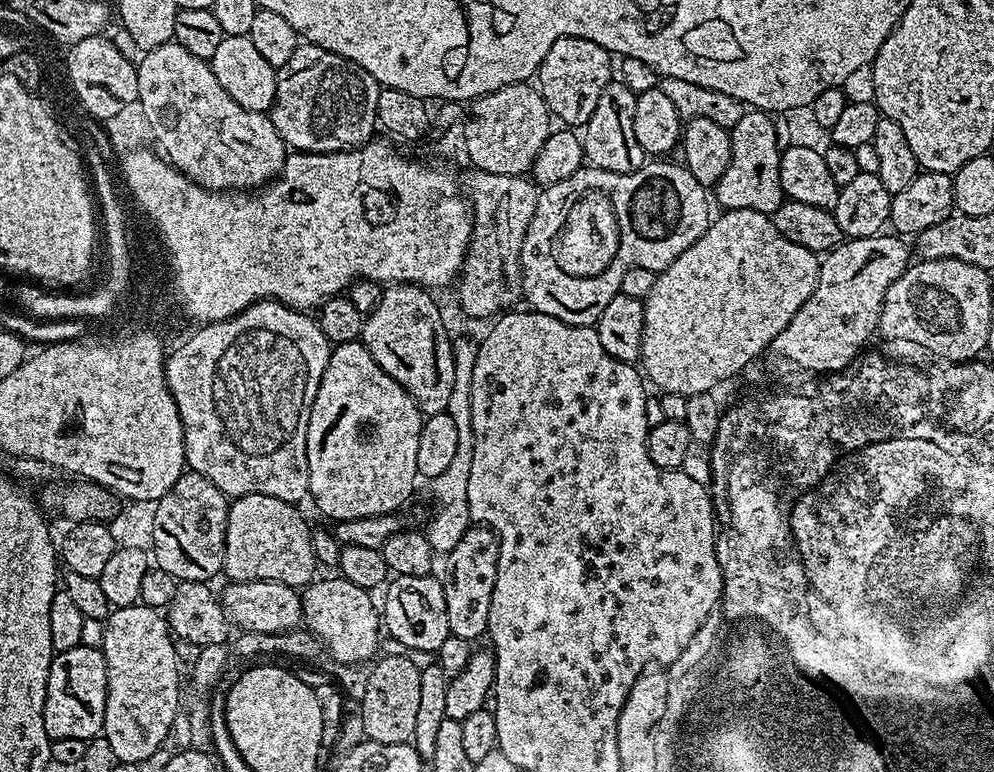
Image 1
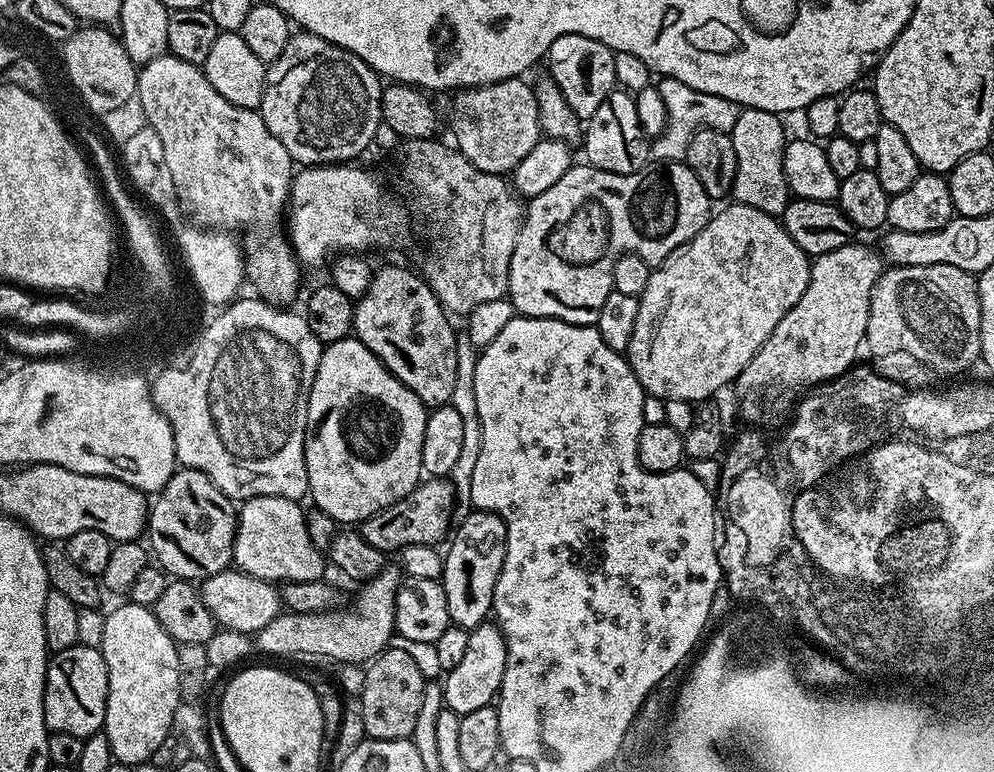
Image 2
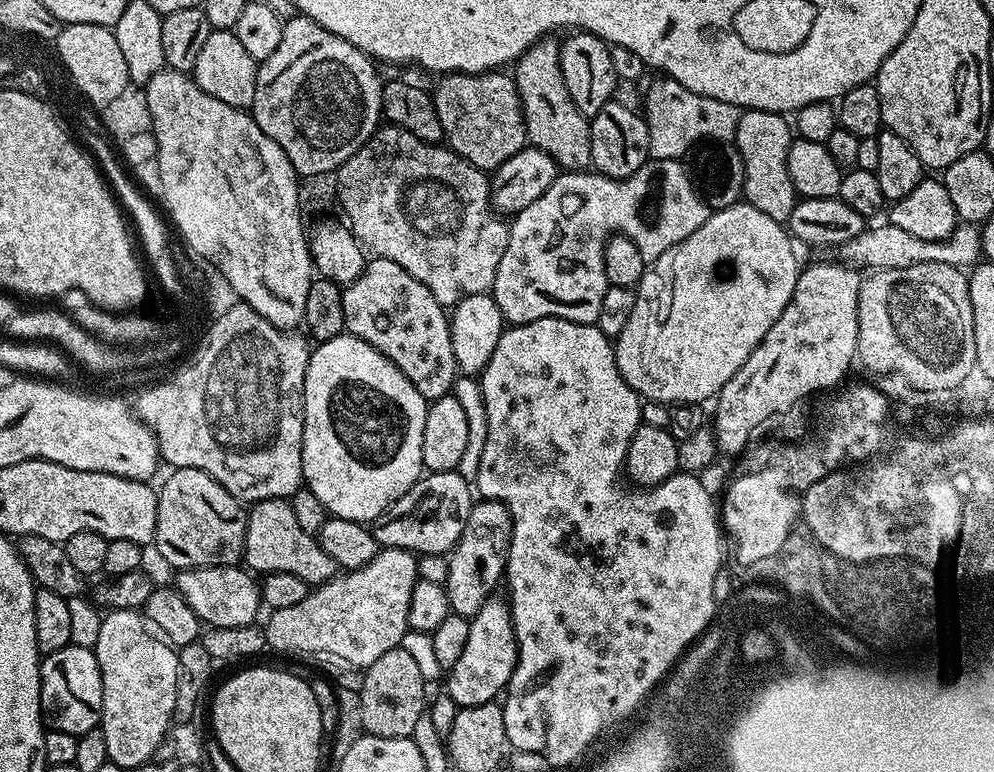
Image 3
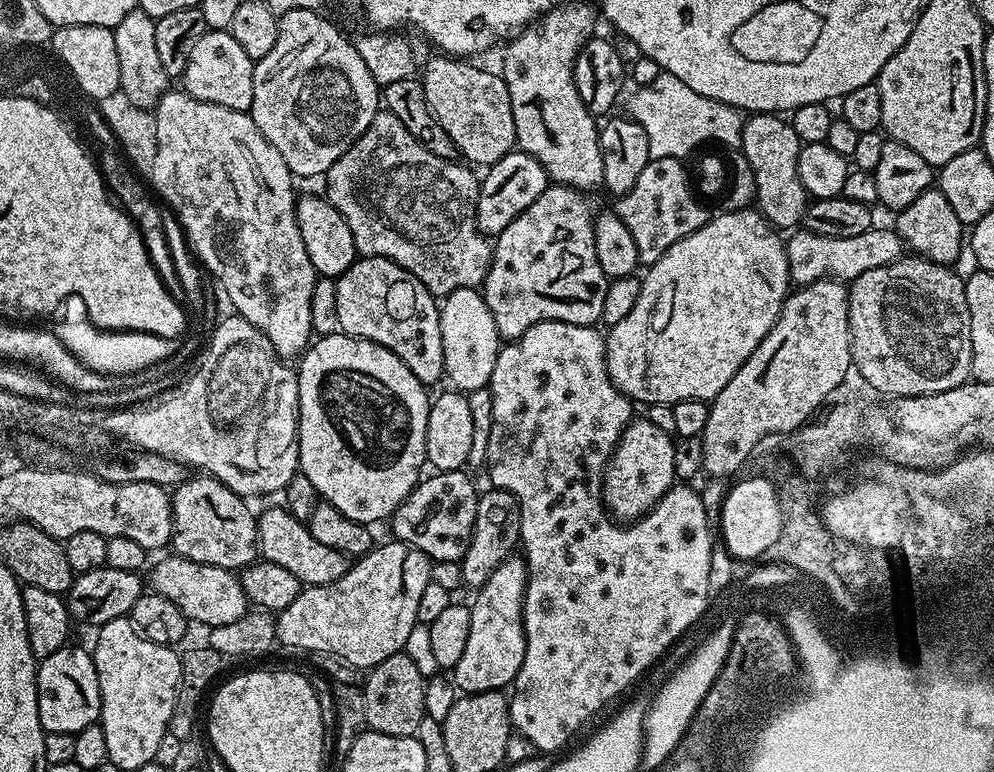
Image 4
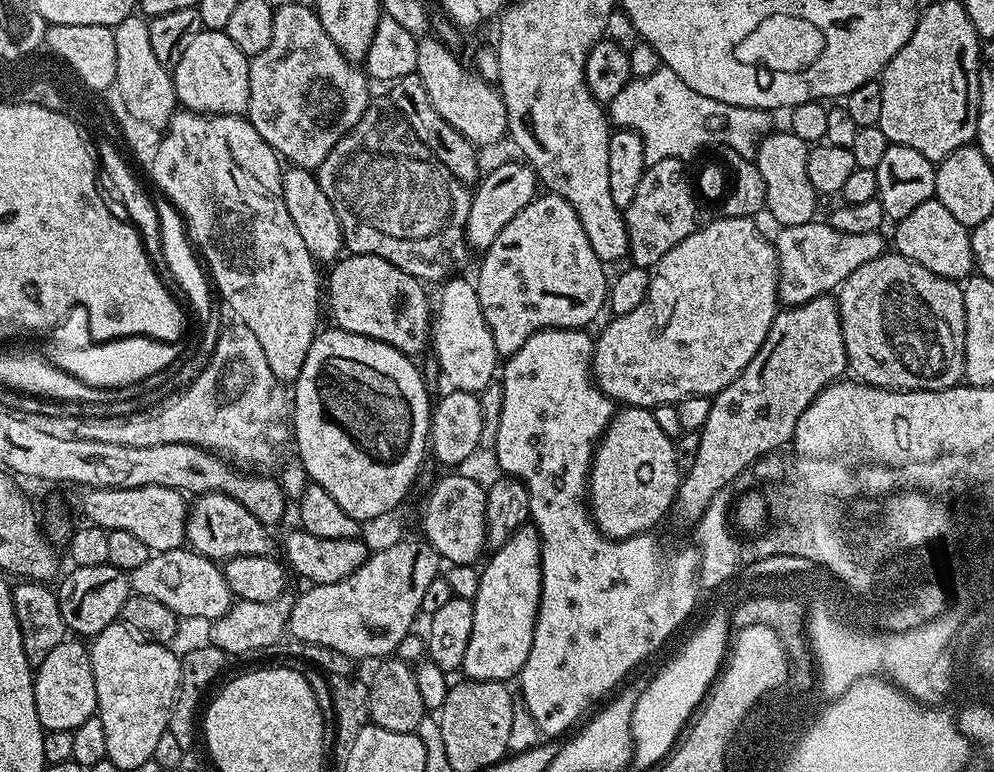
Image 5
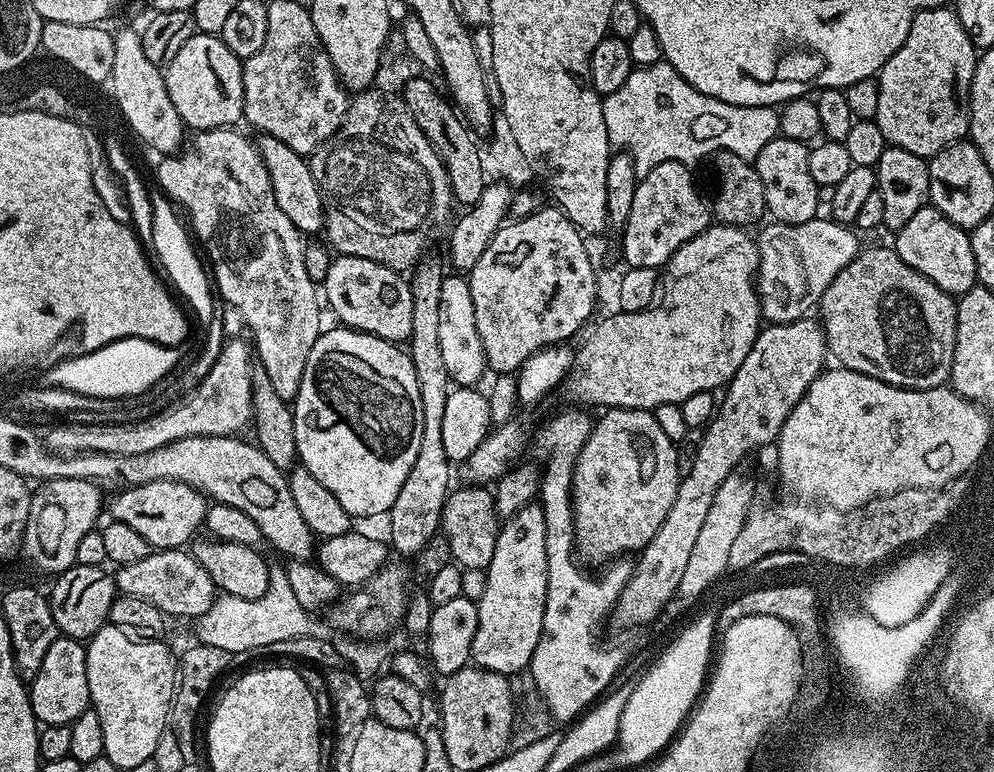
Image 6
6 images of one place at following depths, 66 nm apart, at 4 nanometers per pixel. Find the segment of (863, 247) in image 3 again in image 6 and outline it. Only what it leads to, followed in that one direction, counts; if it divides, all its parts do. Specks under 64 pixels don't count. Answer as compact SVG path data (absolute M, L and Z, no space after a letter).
M817 218L801 224L782 224L779 222L769 223L769 228L761 236L758 236L760 249L760 265L756 271L756 293L760 296L760 314L768 324L789 324L795 320L803 320L809 315L808 312L817 307L826 294L826 286L838 278L838 274L862 250L862 243L855 236L849 225L837 224L831 218Z

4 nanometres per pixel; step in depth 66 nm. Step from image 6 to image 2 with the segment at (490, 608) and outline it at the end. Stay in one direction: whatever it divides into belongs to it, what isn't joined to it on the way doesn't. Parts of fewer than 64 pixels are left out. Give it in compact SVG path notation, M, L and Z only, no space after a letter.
M495 622L479 624L469 631L468 637L470 646L466 646L465 656L442 680L444 707L454 710L461 717L470 714L470 710L489 707L499 697L502 674L506 674L506 642Z

